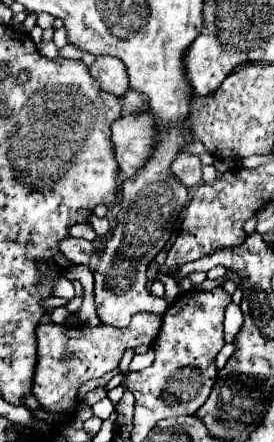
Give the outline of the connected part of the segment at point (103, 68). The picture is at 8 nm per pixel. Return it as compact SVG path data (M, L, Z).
M110 55L96 57L96 61L90 65L90 75L96 79L102 91L108 91L116 97L122 97L128 91L126 67L116 57Z

